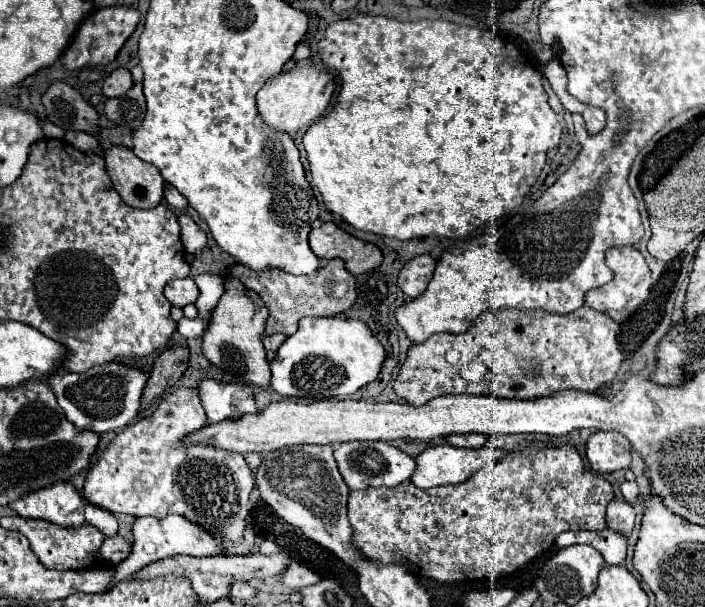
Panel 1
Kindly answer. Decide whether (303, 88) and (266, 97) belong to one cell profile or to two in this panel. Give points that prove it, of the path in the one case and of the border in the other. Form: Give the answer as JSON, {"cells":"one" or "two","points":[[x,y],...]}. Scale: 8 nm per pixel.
{"cells":"one","points":[[268,95]]}

